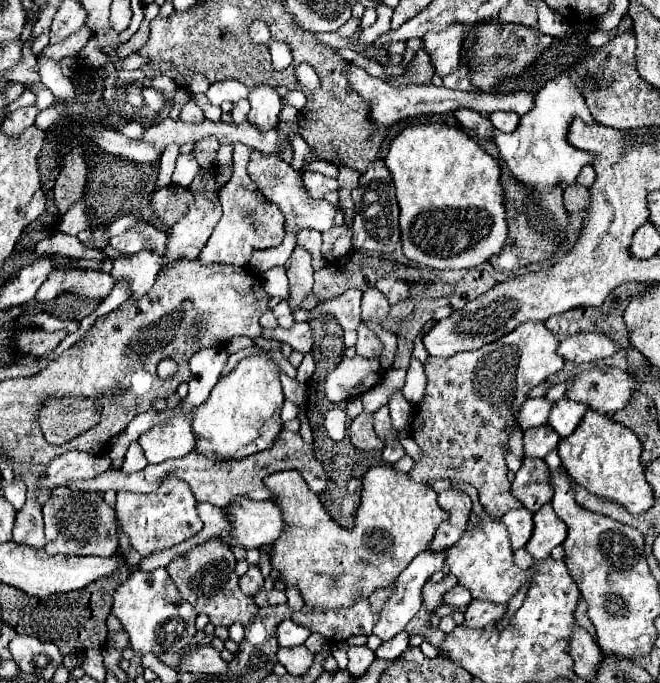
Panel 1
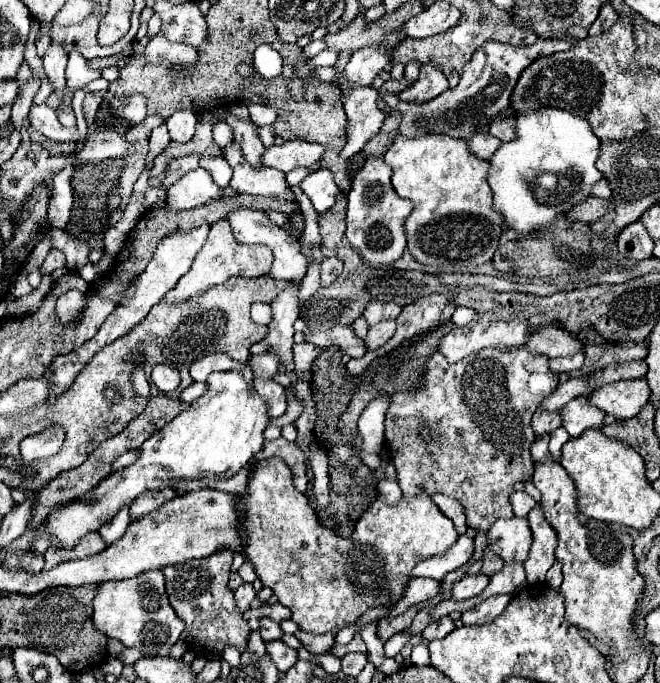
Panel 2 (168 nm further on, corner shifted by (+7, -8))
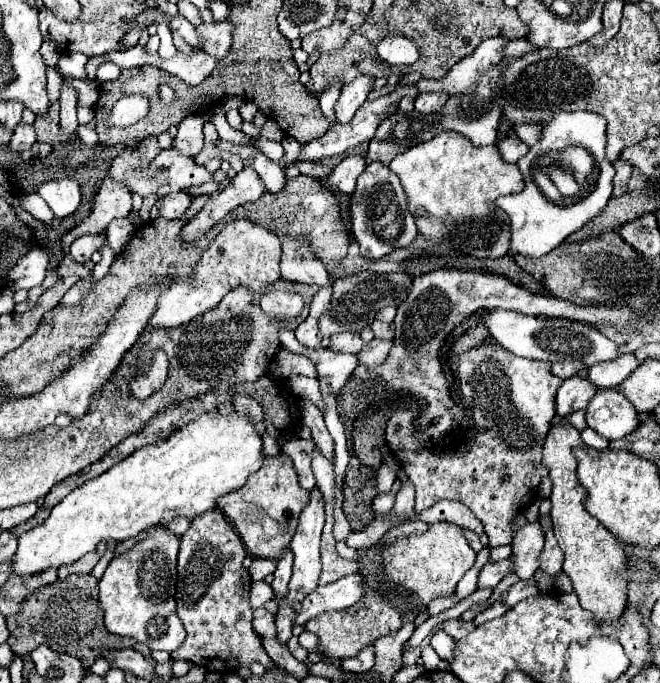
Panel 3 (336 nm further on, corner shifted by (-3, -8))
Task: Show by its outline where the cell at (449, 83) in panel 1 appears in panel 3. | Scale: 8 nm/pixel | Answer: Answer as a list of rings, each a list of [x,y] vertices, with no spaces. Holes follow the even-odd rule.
[[[372,162],[360,174],[356,190],[352,194],[350,224],[352,236],[360,244],[360,254],[368,260],[380,260],[394,250],[408,248],[416,240],[418,230],[414,216],[408,210],[408,196],[400,184],[400,178],[388,166]]]

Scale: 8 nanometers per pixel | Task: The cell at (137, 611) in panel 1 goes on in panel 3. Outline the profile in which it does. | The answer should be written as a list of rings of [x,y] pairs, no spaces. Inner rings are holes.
[[[158,532],[154,540],[142,540],[140,548],[134,548],[130,556],[118,556],[114,558],[104,576],[100,578],[100,604],[104,610],[104,626],[112,634],[130,636],[138,642],[148,644],[150,650],[164,650],[174,652],[186,638],[186,630],[176,614],[176,556],[178,556],[180,538],[178,536],[166,536],[166,532]]]

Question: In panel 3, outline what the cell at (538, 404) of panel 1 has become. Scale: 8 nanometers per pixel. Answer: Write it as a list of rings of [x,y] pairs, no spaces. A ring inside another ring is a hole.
[[[624,354],[618,356],[618,360],[610,362],[598,362],[588,368],[588,380],[596,390],[604,388],[616,388],[622,380],[628,378],[630,372],[634,372],[640,366],[634,354]]]

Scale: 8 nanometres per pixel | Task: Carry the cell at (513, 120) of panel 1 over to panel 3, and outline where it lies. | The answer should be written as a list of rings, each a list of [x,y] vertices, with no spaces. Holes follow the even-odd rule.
[[[516,124],[514,126],[514,132],[520,140],[524,140],[524,144],[532,146],[534,142],[538,142],[538,136],[540,136],[540,128],[538,124]]]

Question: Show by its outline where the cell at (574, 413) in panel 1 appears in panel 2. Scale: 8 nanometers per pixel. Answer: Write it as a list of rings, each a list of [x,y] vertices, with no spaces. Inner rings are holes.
[[[580,396],[568,402],[560,412],[562,412],[562,426],[568,430],[572,438],[578,438],[590,428],[604,428],[606,412],[592,406],[588,396]]]

